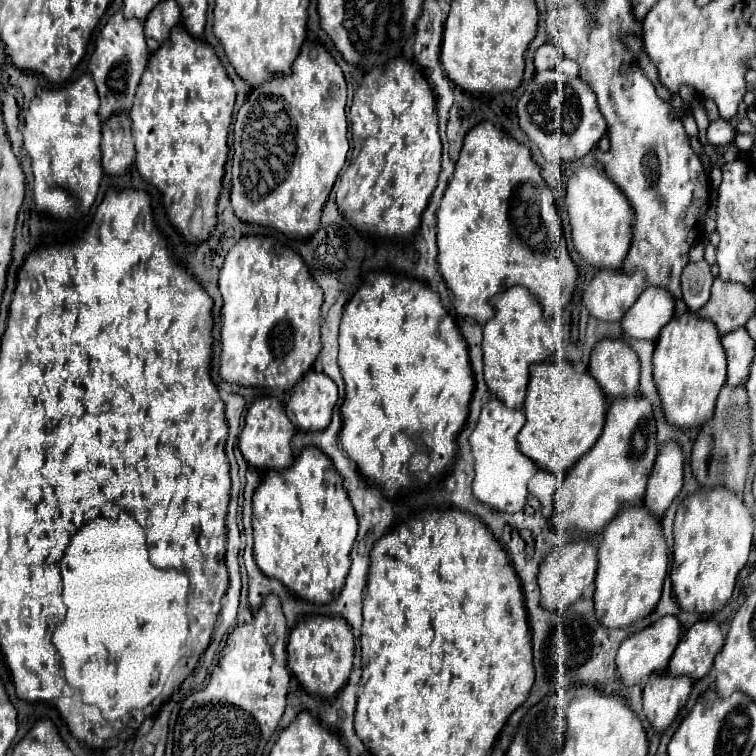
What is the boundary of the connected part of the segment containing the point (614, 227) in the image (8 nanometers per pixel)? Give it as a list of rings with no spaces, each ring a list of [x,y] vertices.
[[[580,166],[566,182],[566,210],[578,254],[596,268],[620,270],[632,244],[634,212],[620,188],[598,166]]]

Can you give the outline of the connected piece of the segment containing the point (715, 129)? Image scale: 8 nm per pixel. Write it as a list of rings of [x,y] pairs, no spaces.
[[[721,118],[710,122],[706,130],[706,138],[712,146],[727,144],[735,138],[734,130],[731,124]]]

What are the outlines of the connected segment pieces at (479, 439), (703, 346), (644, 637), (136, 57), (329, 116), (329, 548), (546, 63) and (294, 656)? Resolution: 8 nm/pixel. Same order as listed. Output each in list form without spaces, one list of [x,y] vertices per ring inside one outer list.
[[[490,398],[476,422],[476,428],[470,434],[470,446],[472,446],[472,456],[474,456],[474,482],[472,482],[472,492],[474,496],[502,512],[518,512],[528,496],[528,480],[534,476],[538,466],[528,460],[516,442],[516,434],[524,426],[526,418],[522,410],[508,408],[500,404],[498,398]]]
[[[696,312],[674,314],[656,340],[654,380],[664,416],[672,426],[694,428],[710,420],[716,396],[726,382],[726,354],[716,326]]]
[[[664,616],[664,618],[656,620],[654,624],[646,626],[644,630],[640,630],[638,634],[628,636],[620,644],[618,654],[616,654],[616,668],[618,668],[622,682],[626,686],[632,686],[632,684],[640,684],[654,672],[664,672],[668,668],[668,660],[670,660],[676,644],[680,642],[680,634],[682,634],[680,620],[676,616]]]
[[[118,10],[108,24],[100,30],[96,38],[96,50],[90,58],[90,72],[100,96],[100,118],[106,120],[116,110],[130,110],[134,102],[134,92],[140,82],[140,76],[148,64],[148,46],[144,36],[142,20],[124,18],[122,10]]]
[[[304,42],[298,58],[292,64],[290,74],[284,76],[272,76],[270,80],[266,80],[262,86],[254,88],[246,102],[242,104],[236,122],[234,122],[234,140],[232,140],[232,148],[234,148],[234,156],[232,156],[232,192],[230,192],[230,202],[232,208],[236,212],[236,216],[244,222],[254,222],[254,224],[262,224],[262,226],[270,226],[286,236],[292,238],[306,238],[312,236],[312,232],[316,232],[316,228],[320,228],[320,216],[322,216],[322,208],[330,196],[330,190],[346,162],[346,154],[348,154],[348,124],[346,124],[346,116],[344,116],[344,108],[346,108],[346,80],[344,74],[340,70],[340,66],[336,64],[336,60],[332,58],[332,54],[328,52],[328,48],[320,42]]]
[[[304,448],[288,468],[280,472],[266,472],[252,498],[254,518],[254,560],[268,576],[280,580],[292,594],[314,604],[326,604],[340,594],[344,578],[350,568],[350,550],[356,538],[358,522],[352,504],[344,492],[342,476],[336,472],[332,460],[320,448]]]
[[[546,42],[542,44],[536,54],[534,54],[534,64],[536,64],[536,70],[550,70],[550,68],[556,68],[562,60],[562,50],[558,46],[554,46],[552,42]]]
[[[308,616],[292,628],[286,650],[288,666],[292,674],[300,680],[300,684],[308,688],[310,694],[332,698],[346,684],[352,670],[354,658],[352,626],[340,616]]]

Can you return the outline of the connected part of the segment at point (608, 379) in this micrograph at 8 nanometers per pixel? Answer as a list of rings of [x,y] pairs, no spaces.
[[[604,338],[596,342],[590,354],[588,372],[610,400],[638,392],[640,362],[636,352],[632,352],[632,348],[620,338]]]

